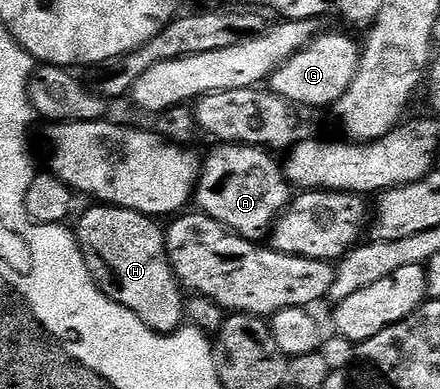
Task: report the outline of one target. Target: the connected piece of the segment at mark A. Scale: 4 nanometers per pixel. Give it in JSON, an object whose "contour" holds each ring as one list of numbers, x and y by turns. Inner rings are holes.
{"contour":[[224,143,212,147,203,157,203,172,195,194,196,208,226,229,256,242,257,237,264,233,266,236,270,226,291,204,291,186,285,180,284,168,278,162,276,165,264,149]]}

